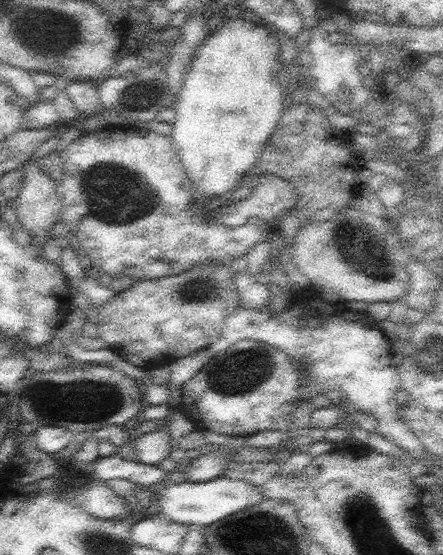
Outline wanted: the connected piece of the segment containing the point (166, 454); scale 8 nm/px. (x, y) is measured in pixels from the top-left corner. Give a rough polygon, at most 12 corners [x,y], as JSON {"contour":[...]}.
{"contour":[[169,428],[139,436],[132,446],[139,462],[171,458]]}

